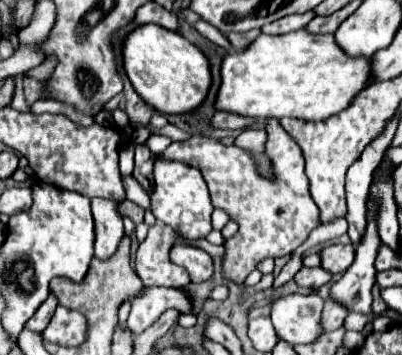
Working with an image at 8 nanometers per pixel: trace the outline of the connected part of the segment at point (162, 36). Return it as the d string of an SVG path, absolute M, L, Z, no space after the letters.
M139 26L123 46L123 66L135 92L163 114L189 114L197 110L211 88L209 60L181 34L161 26Z

